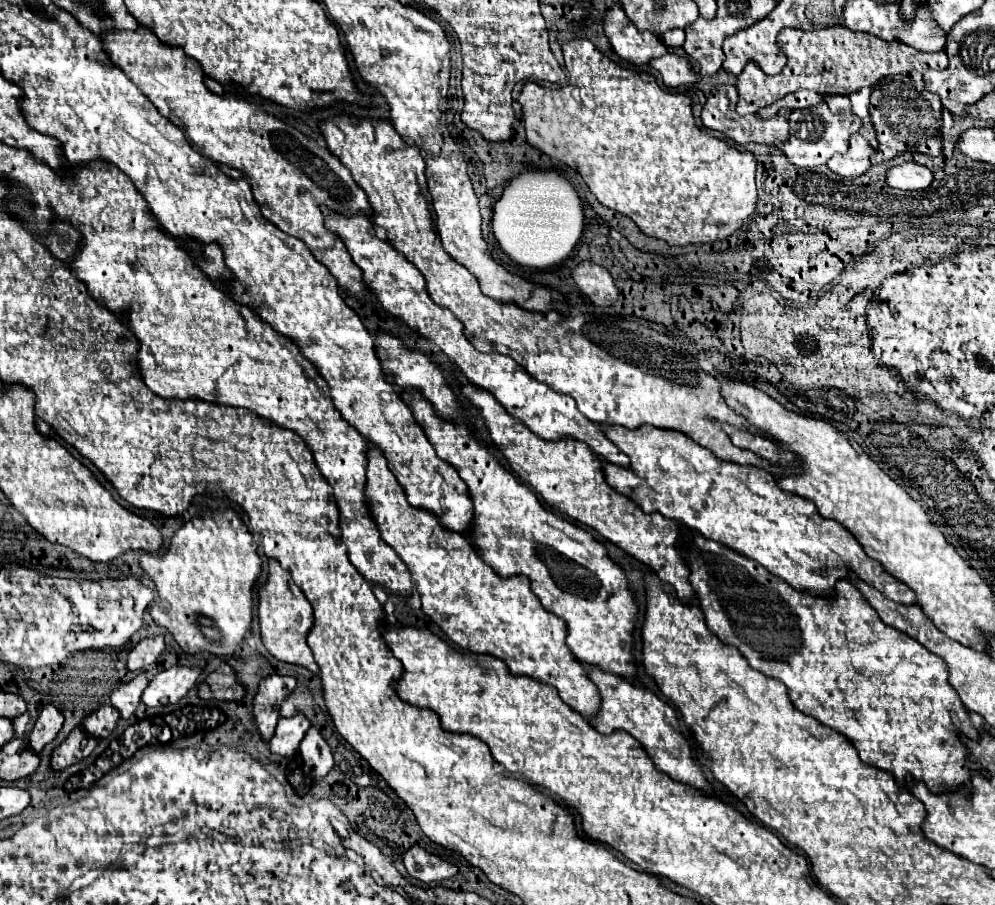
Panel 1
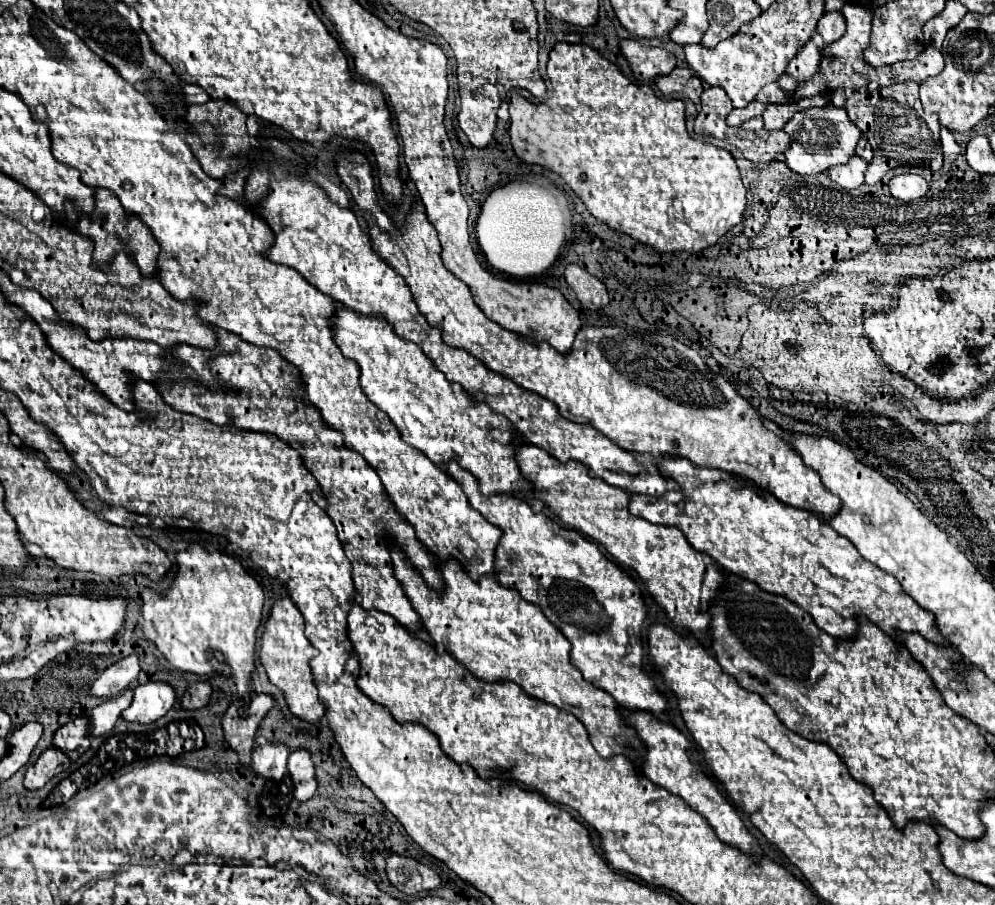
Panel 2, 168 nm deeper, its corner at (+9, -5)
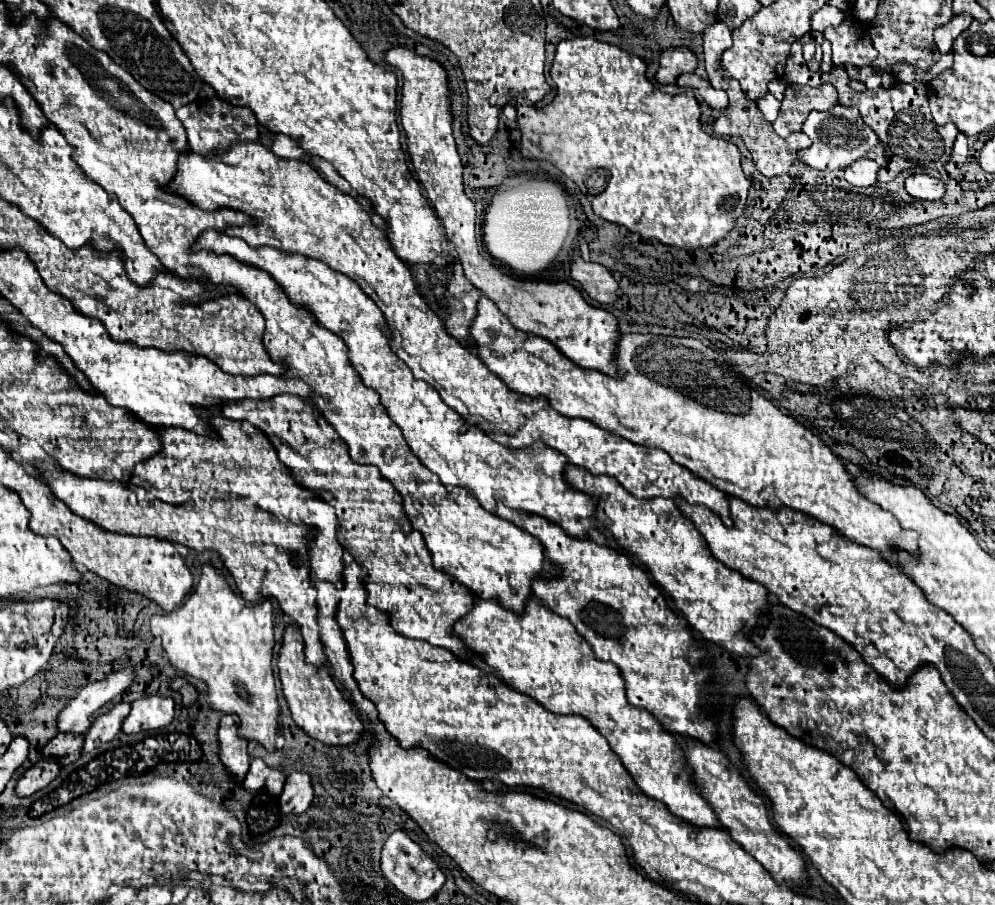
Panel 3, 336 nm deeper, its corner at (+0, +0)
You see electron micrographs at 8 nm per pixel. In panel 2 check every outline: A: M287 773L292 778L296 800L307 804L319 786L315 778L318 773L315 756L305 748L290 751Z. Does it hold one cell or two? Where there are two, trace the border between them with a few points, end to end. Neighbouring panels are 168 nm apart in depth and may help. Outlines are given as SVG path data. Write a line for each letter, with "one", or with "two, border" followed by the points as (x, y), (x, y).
A: one

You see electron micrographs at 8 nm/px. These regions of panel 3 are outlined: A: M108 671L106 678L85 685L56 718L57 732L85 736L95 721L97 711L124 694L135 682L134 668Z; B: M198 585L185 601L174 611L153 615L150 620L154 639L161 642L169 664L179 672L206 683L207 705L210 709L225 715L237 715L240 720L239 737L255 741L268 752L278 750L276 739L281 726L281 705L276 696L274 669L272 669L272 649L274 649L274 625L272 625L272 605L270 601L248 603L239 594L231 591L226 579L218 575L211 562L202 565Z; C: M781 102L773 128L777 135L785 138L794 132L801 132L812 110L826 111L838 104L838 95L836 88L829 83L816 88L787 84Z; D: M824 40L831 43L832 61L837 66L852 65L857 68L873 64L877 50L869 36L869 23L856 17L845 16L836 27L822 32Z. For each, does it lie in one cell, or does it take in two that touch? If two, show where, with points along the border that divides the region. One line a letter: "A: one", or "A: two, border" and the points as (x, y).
A: one
B: one
C: one
D: one

